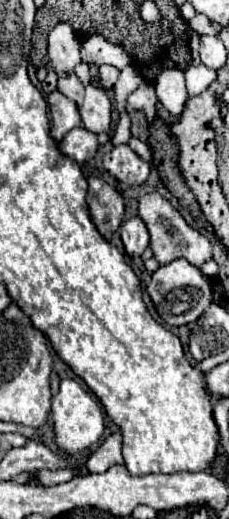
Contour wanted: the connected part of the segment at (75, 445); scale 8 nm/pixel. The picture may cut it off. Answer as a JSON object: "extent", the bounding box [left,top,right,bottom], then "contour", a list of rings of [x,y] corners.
{"extent":[53,378,105,452],"contour":[[[65,378],[61,380],[59,392],[53,396],[53,424],[55,424],[55,434],[57,434],[57,446],[63,452],[83,452],[87,450],[91,444],[95,444],[103,430],[105,430],[105,422],[103,422],[103,414],[97,406],[97,402],[81,388],[79,382]]]}

